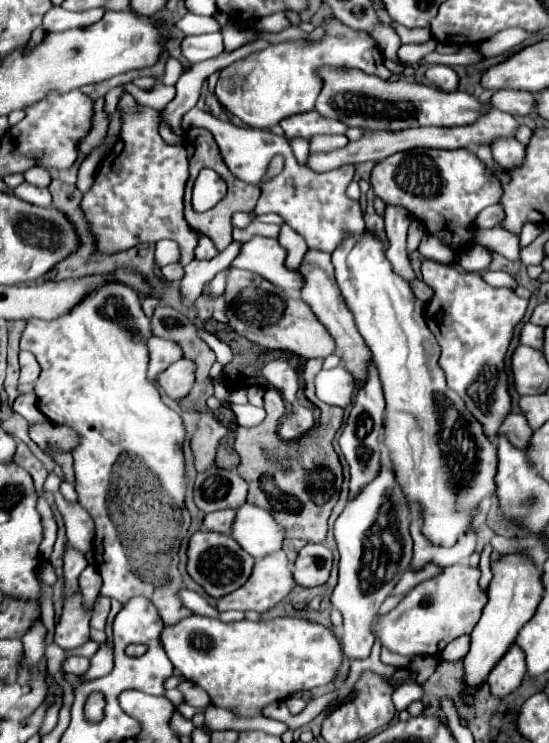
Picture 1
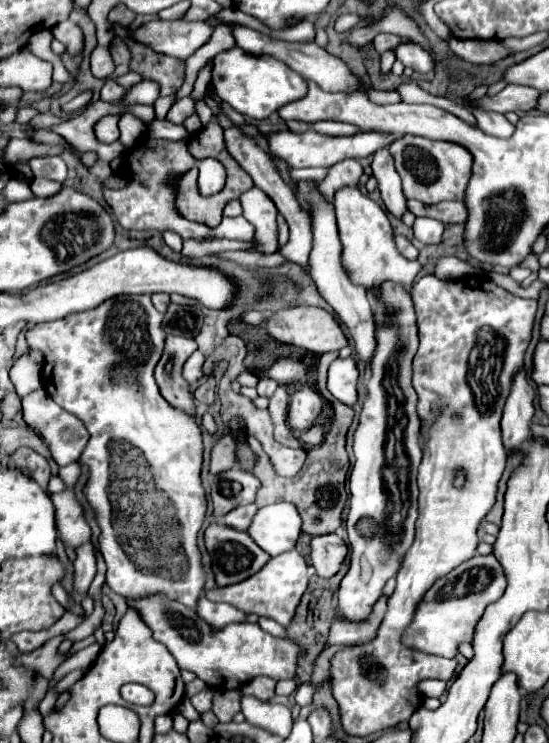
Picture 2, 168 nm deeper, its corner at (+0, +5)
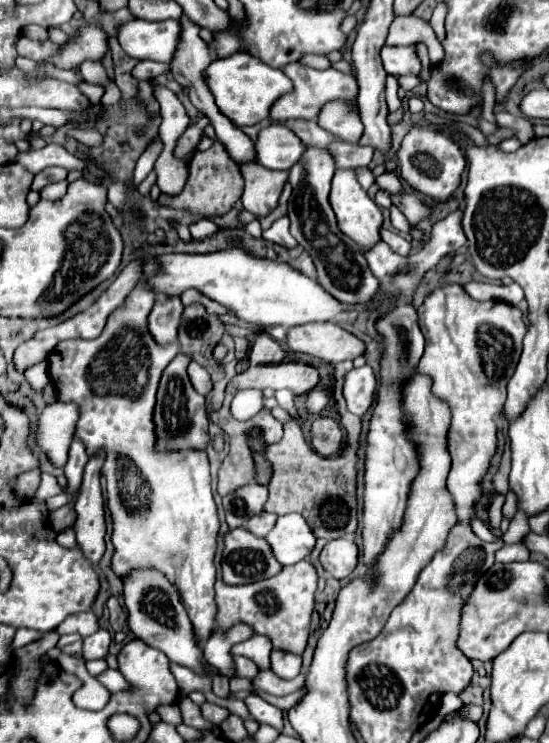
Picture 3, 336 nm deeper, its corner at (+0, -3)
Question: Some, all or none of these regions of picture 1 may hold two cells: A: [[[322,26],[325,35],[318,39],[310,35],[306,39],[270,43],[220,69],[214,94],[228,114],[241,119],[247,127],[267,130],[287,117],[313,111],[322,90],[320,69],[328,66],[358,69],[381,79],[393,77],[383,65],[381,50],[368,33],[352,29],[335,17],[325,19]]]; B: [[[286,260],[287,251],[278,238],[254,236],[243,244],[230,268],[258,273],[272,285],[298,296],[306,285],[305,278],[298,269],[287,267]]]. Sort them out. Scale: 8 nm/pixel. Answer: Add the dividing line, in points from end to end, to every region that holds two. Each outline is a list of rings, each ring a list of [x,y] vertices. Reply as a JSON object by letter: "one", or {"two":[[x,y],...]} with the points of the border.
{"A":"one","B":"one"}

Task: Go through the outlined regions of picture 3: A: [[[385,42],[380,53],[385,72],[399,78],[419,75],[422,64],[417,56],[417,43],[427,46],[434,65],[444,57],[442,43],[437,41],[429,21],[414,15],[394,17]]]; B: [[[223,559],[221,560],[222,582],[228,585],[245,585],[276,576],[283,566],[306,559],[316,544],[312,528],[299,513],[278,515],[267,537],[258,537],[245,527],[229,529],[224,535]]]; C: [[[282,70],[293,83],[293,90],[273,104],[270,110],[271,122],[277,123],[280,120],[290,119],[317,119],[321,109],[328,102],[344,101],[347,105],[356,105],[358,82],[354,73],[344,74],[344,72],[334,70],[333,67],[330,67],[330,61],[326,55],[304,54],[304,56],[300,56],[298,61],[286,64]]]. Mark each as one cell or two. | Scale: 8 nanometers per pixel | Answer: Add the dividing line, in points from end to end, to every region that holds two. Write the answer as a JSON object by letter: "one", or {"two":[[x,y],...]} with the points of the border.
{"A":{"two":[[386,45],[409,43],[415,45]]},"B":{"two":[[265,537],[264,539],[271,550],[272,556],[282,566]]},"C":{"two":[[297,61],[303,65],[319,69],[329,67]]}}

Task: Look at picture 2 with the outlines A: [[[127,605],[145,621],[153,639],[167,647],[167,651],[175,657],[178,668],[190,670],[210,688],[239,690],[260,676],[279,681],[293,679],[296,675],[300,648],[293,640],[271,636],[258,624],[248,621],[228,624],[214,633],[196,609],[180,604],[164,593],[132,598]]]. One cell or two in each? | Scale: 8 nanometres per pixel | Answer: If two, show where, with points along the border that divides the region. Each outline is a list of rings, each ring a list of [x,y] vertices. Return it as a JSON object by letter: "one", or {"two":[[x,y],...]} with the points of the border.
{"A":"one"}

